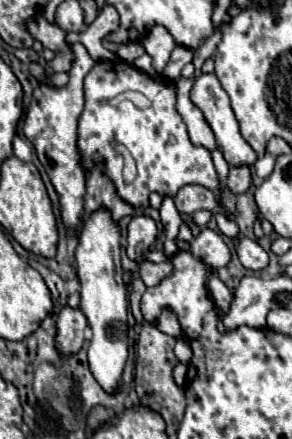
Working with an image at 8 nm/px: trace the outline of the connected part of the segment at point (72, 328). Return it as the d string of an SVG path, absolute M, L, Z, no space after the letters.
M65 306L57 318L57 348L63 354L75 354L83 344L87 318L79 308Z

